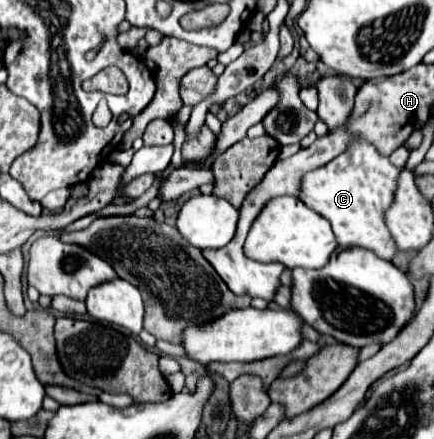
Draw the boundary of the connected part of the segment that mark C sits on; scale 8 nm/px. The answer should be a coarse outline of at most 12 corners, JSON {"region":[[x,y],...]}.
{"region":[[373,144],[305,174],[299,198],[339,246],[383,260],[399,172]]}

